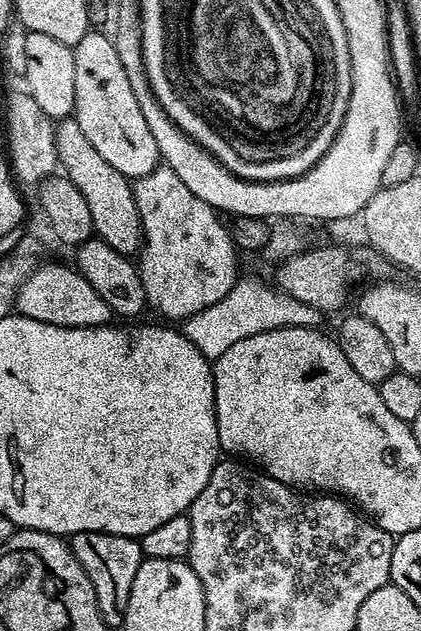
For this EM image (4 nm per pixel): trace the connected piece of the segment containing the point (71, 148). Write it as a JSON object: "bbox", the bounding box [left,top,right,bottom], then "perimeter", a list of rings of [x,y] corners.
{"bbox":[53,115,143,258],"perimeter":[[[72,115],[62,117],[56,122],[53,142],[64,176],[68,177],[71,183],[75,183],[75,187],[79,187],[79,195],[87,199],[96,240],[107,243],[107,247],[119,251],[127,258],[140,254],[143,244],[141,220],[135,207],[130,178],[115,171],[115,167],[111,167],[111,163],[107,163],[107,159],[103,159],[103,155],[95,151],[95,146],[87,140],[87,135],[83,135],[76,117]]]}

